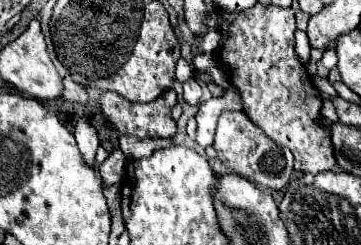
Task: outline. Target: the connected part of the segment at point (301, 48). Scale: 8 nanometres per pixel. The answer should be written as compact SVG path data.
M297 30L297 32L295 32L295 38L297 38L297 44L295 44L295 52L297 52L299 60L301 60L303 64L307 64L307 62L309 62L309 52L311 52L309 40L307 40L305 32L301 32L301 30Z

